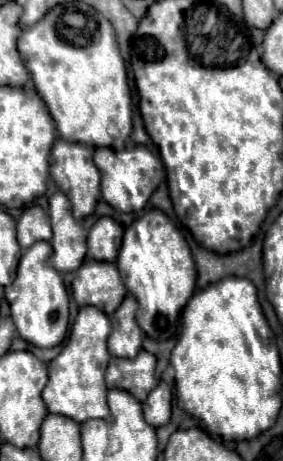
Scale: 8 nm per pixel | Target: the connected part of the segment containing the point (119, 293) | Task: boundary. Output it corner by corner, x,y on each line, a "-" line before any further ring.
84,261
72,281
72,295
80,307
92,305
112,315
126,297
126,287
114,263

